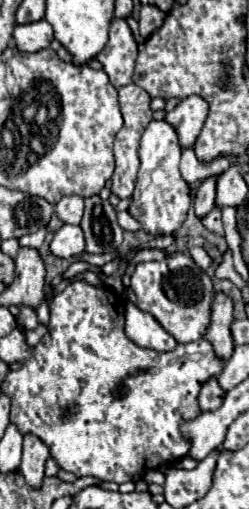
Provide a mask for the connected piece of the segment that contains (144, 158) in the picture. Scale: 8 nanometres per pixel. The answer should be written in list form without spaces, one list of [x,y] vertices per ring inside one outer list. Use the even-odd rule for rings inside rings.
[[[150,121],[140,141],[140,171],[138,183],[132,195],[132,205],[128,213],[140,221],[142,229],[152,235],[170,235],[174,233],[186,219],[190,209],[190,189],[188,183],[180,177],[180,155],[182,147],[178,143],[178,133],[168,121]]]

